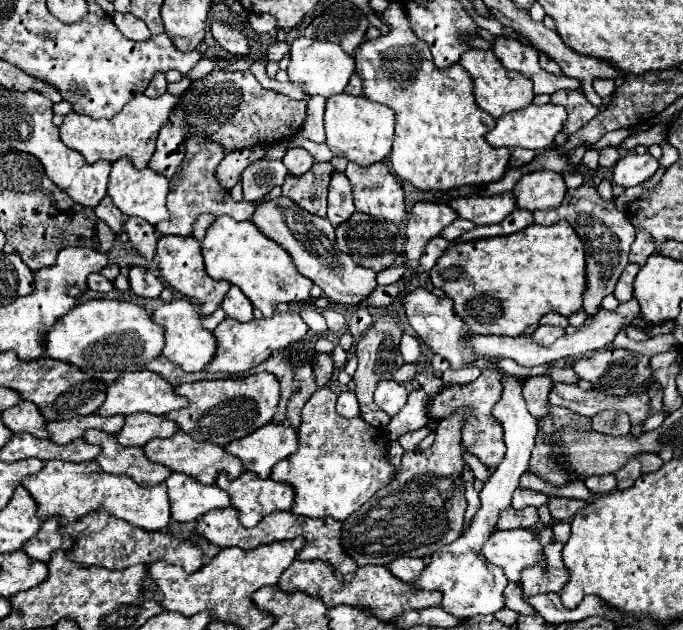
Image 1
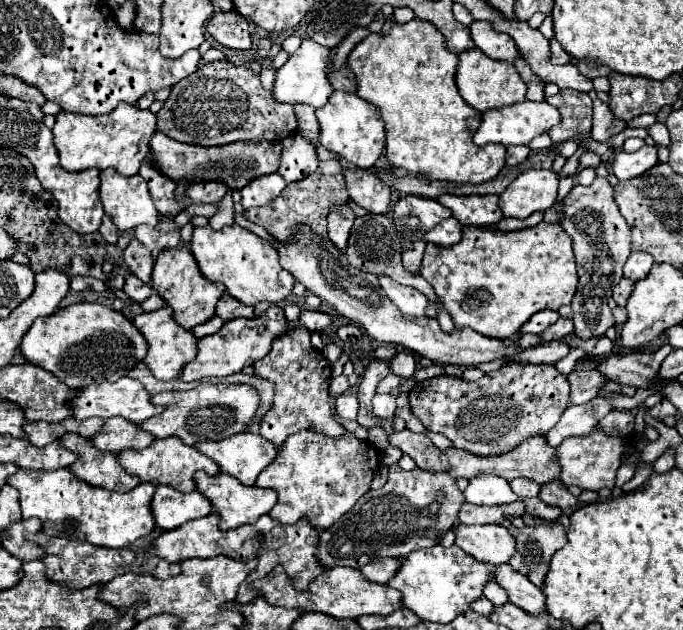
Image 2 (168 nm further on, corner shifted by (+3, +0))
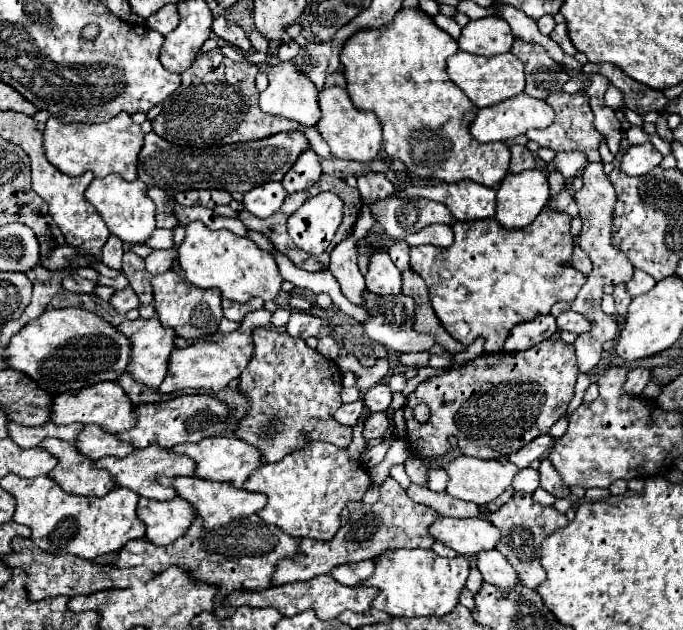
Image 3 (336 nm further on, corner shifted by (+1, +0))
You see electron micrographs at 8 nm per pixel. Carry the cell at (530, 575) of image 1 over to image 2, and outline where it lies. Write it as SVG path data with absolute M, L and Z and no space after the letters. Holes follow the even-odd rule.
M529 525L525 529L509 527L517 541L517 555L509 565L531 579L537 587L545 585L545 575L549 571L549 561L557 549L567 543L567 535L559 525Z

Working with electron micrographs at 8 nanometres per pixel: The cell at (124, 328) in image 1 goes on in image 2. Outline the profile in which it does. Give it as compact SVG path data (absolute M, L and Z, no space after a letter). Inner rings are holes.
M77 303L59 309L49 319L37 319L25 333L21 353L29 363L51 371L71 389L81 389L97 381L125 377L145 359L147 347L147 339L123 313L99 303Z

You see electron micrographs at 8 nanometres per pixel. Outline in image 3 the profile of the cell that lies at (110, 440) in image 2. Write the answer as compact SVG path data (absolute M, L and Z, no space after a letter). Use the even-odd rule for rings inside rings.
M85 425L79 437L73 441L73 445L81 455L85 455L91 461L97 461L107 455L125 457L133 451L131 445L119 441L117 435L105 433L101 427L95 427L95 425Z

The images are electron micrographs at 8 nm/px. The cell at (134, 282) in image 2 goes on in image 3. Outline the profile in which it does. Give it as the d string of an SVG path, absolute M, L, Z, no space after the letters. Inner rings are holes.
M131 287L121 289L121 291L115 291L115 295L111 297L109 303L111 303L111 307L113 307L117 313L121 313L121 315L125 315L127 311L139 307L139 299L135 299L135 291L131 291Z

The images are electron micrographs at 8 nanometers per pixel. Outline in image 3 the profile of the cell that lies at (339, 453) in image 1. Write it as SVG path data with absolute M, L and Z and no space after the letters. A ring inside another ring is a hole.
M307 443L303 451L293 451L287 459L259 467L243 485L245 491L267 495L267 505L257 511L265 523L279 527L291 537L311 537L319 541L335 537L345 505L349 501L361 501L369 487L369 473L363 471L363 465L351 461L345 449L331 443Z

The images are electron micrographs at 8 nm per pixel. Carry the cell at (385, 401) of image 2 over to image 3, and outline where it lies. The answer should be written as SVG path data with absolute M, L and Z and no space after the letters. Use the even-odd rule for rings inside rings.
M379 411L379 415L369 415L363 423L363 437L365 437L365 443L371 441L371 439L381 439L387 435L391 423L387 419L387 415L383 411Z

